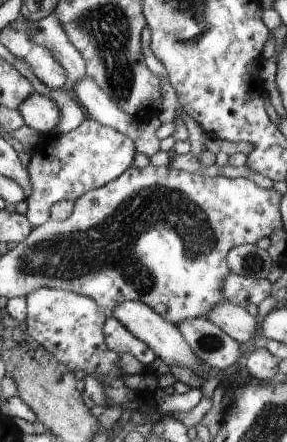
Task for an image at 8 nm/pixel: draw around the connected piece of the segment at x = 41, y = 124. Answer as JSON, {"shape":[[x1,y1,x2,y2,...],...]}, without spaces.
{"shape":[[33,93,17,108,24,118,24,124,41,134,50,135,60,119,60,110,52,98]]}

